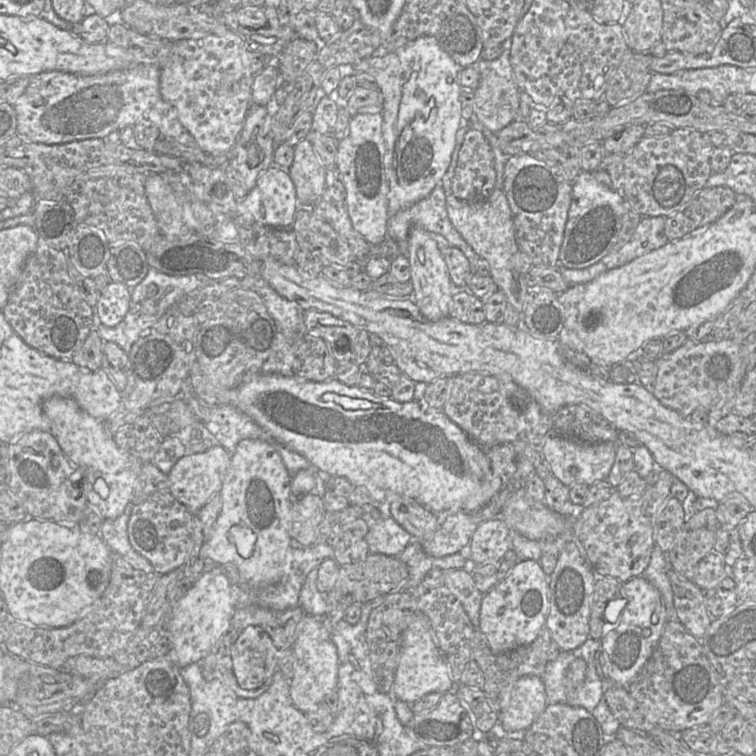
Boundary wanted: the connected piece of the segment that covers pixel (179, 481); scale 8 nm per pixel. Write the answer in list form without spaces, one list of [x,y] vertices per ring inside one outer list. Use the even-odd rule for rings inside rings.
[[[217,445],[201,453],[181,457],[167,475],[170,493],[191,514],[197,513],[214,494],[220,493],[231,455],[223,446]]]

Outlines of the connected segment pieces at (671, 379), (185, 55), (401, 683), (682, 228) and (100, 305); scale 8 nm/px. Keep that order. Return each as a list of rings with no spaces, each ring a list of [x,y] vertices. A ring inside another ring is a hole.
[[[731,339],[719,341],[686,341],[673,352],[664,354],[656,362],[657,376],[653,385],[653,395],[666,407],[680,413],[683,417],[690,417],[697,408],[713,409],[717,404],[725,404],[733,398],[745,377],[745,362],[742,359],[741,344]]]
[[[230,29],[225,34],[173,42],[167,62],[160,67],[161,96],[177,109],[181,124],[194,137],[198,147],[210,156],[228,156],[235,146],[253,104],[253,82],[248,48],[244,40]]]
[[[419,616],[404,632],[392,697],[413,704],[428,693],[445,694],[454,692],[456,687],[448,664],[437,646],[437,638],[429,619],[426,616]]]
[[[704,187],[678,212],[666,217],[665,235],[669,241],[677,240],[690,232],[708,225],[724,215],[736,202],[737,194],[729,187]]]
[[[111,282],[96,305],[102,324],[108,327],[117,326],[131,307],[131,289],[123,283]]]

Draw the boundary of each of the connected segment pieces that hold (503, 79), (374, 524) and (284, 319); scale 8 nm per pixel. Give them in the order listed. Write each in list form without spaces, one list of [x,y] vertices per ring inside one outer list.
[[[510,40],[506,41],[501,46],[502,53],[499,57],[494,60],[479,59],[477,63],[473,65],[477,67],[479,71],[480,81],[478,88],[474,92],[474,114],[469,122],[469,128],[480,130],[492,148],[496,172],[496,188],[499,189],[503,189],[505,166],[510,156],[502,150],[498,136],[494,137],[487,129],[490,129],[498,135],[501,129],[518,119],[520,95],[520,90],[517,86],[510,62]]]
[[[391,515],[367,522],[368,532],[365,537],[370,553],[398,557],[412,540],[405,530]]]
[[[269,285],[261,288],[258,293],[277,327],[272,351],[260,372],[292,376],[297,348],[307,333],[304,310],[295,301],[279,295]]]

